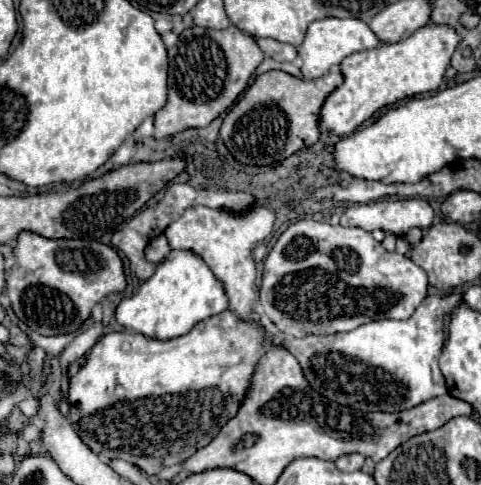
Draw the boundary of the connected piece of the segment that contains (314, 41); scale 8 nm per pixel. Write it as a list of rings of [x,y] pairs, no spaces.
[[[321,18],[321,20],[315,20],[309,24],[305,40],[299,48],[299,58],[303,60],[301,72],[307,80],[319,78],[319,76],[327,74],[333,64],[339,64],[345,56],[349,56],[353,52],[369,50],[375,46],[379,46],[377,34],[369,28],[367,22],[363,22],[359,18]]]

